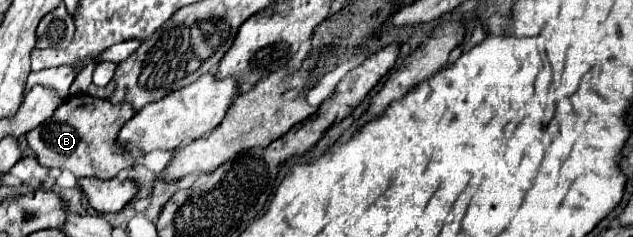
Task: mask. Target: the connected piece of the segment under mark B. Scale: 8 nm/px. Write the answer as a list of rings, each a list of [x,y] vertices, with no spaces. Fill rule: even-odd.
[[[75,95],[67,97],[61,107],[41,125],[31,129],[25,137],[29,147],[35,151],[37,161],[51,169],[69,169],[75,177],[97,177],[97,179],[113,179],[121,169],[133,165],[133,161],[143,155],[139,151],[123,151],[115,145],[115,137],[125,121],[135,115],[129,103],[111,105],[105,99],[97,99],[91,95]]]

